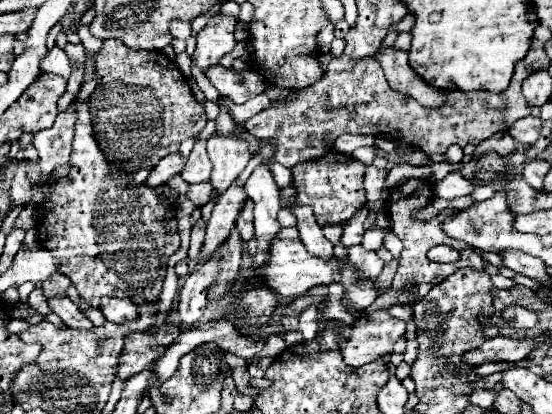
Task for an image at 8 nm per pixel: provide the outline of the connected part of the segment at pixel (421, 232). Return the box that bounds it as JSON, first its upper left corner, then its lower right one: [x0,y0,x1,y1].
[387,178,487,288]

